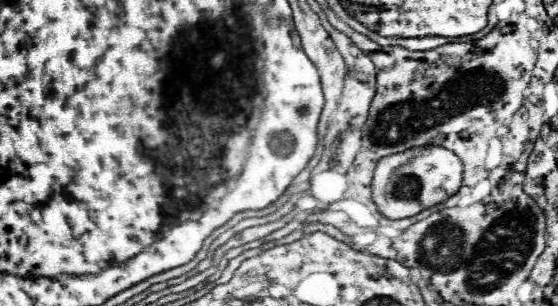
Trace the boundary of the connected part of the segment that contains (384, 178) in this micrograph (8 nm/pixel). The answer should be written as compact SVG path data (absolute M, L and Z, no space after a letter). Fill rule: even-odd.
M428 145L414 147L378 161L372 181L372 201L378 211L388 219L404 219L420 213L422 209L444 203L462 187L462 161L448 149Z

